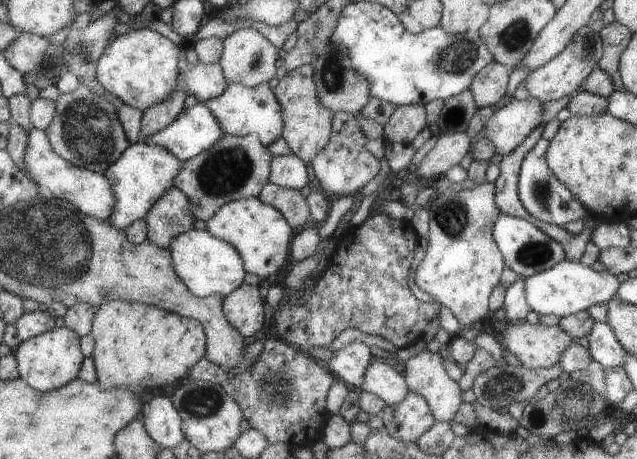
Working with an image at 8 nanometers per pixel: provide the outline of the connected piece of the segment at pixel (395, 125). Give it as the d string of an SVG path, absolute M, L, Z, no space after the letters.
M401 104L394 106L389 119L382 126L382 138L387 144L406 144L427 125L422 105Z

